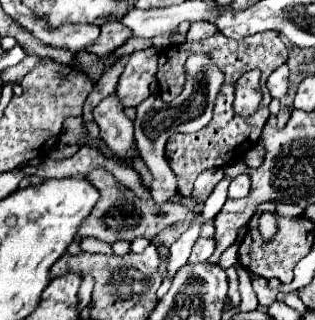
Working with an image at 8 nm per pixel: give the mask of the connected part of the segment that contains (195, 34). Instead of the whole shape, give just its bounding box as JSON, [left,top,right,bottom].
[186,21,216,41]

